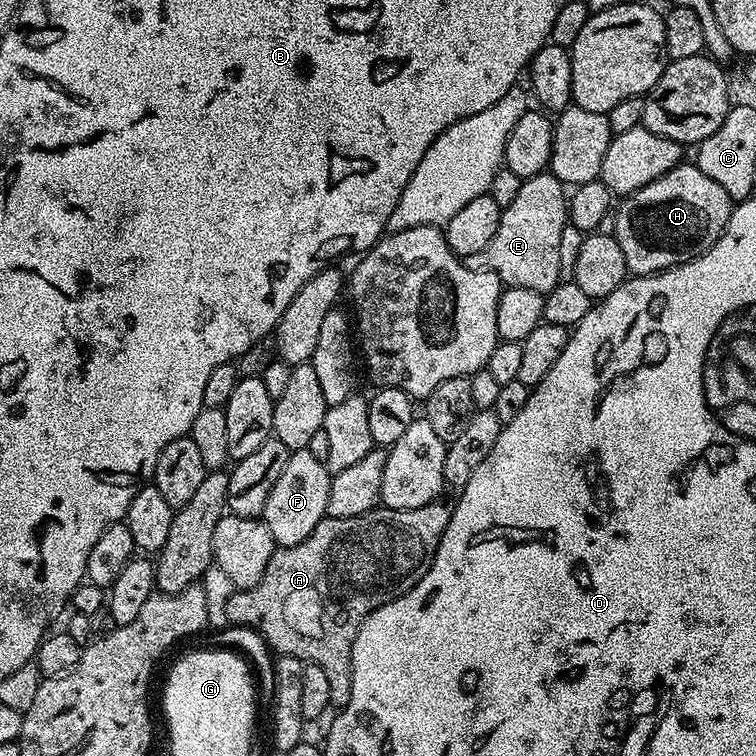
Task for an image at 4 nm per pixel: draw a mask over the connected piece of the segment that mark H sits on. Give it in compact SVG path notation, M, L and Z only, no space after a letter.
M692 162L677 164L675 168L662 174L662 178L623 197L615 209L617 220L615 237L618 246L622 246L622 255L626 257L629 273L632 276L649 276L700 256L724 233L733 207L734 201L726 194L726 190L722 190L718 182L706 178L706 174L702 174L702 170L698 170Z

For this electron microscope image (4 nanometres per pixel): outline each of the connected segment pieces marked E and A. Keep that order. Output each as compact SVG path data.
M545 170L522 180L514 202L501 211L498 231L482 254L483 267L493 272L501 285L547 294L562 280L559 274L559 246L562 230L568 225L568 196L565 185L558 177Z
M437 498L430 501L426 506L418 506L414 510L394 510L393 508L377 506L366 514L358 514L358 518L325 516L318 522L318 526L314 526L314 530L310 530L310 538L302 538L302 542L298 542L298 546L277 547L276 551L272 553L270 562L266 562L266 574L262 574L262 578L253 588L236 590L233 593L229 601L226 602L226 618L229 625L235 626L237 624L240 628L253 628L273 648L273 653L293 656L304 661L305 664L322 666L322 671L330 682L332 704L336 706L348 704L350 702L350 690L352 689L352 651L360 623L374 610L378 610L378 606L386 606L386 602L394 602L394 598L409 592L424 577L434 554L438 550L438 542L442 542L442 534L452 517L451 507L447 503L444 505L442 501L443 499Z

